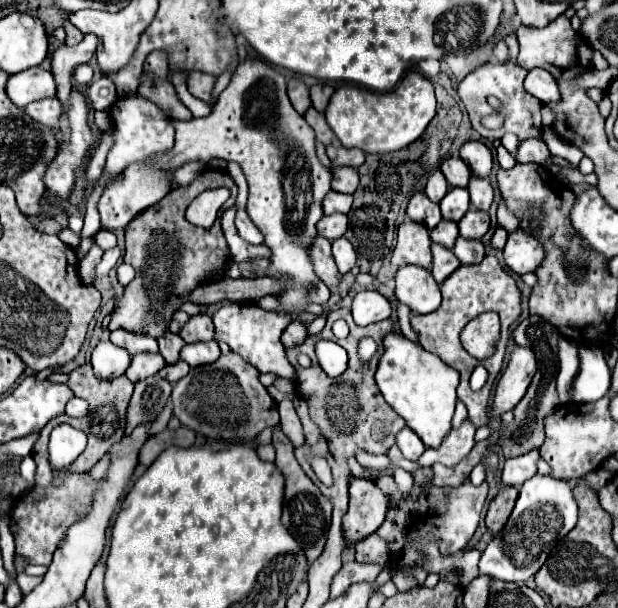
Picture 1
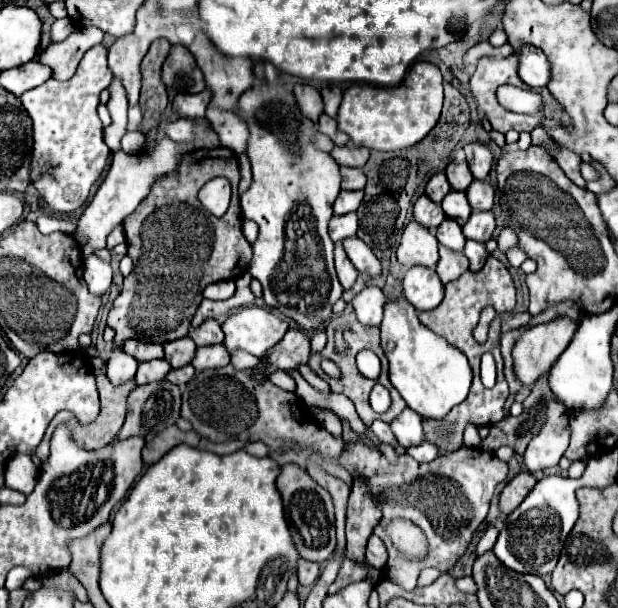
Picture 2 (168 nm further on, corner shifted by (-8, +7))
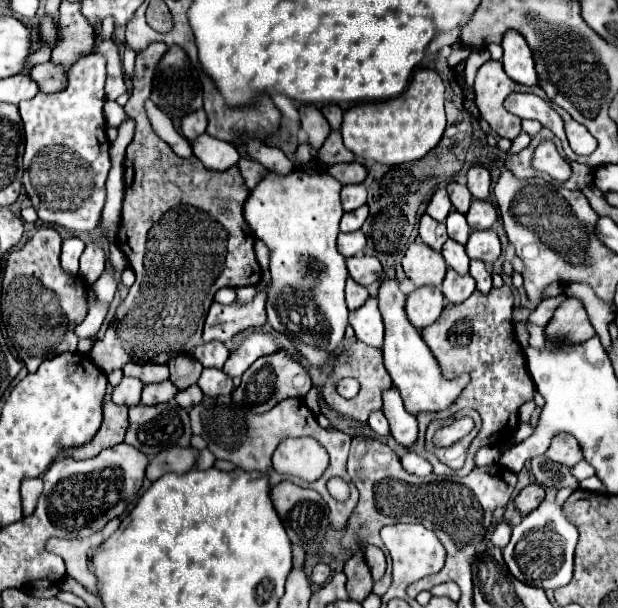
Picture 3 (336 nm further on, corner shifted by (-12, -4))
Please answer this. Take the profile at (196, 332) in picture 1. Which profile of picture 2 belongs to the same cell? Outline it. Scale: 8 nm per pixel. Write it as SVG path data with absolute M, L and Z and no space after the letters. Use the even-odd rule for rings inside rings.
M214 318L204 320L198 328L190 330L188 336L196 342L196 346L210 346L210 344L218 344L224 340L224 332Z

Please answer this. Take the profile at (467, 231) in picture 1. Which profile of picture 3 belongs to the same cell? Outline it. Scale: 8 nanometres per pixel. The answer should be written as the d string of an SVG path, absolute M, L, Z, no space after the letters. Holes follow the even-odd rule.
M472 231L466 243L466 253L470 259L494 263L500 257L500 239L494 231Z

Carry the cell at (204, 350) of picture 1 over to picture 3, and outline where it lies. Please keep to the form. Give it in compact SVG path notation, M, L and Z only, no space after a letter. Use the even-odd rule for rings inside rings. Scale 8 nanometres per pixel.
M204 369L198 379L198 387L204 391L204 395L210 395L210 397L230 395L234 389L232 379L224 375L224 371L220 369Z

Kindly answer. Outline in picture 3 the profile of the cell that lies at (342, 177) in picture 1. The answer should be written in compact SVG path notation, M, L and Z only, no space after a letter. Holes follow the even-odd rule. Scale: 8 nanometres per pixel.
M344 185L342 187L342 207L344 211L354 211L366 203L366 187L364 185Z

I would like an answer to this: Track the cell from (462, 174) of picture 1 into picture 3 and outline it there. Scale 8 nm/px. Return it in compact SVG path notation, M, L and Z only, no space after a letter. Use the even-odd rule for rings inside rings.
M450 183L448 185L448 195L450 195L450 201L454 205L454 209L458 213L468 213L470 209L470 203L472 203L472 193L468 191L466 185L458 185L458 183Z

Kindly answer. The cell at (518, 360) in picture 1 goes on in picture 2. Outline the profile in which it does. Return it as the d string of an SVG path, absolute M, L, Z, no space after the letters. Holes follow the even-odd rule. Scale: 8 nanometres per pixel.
M558 318L548 324L538 324L528 328L520 340L512 348L512 358L514 358L514 376L522 386L532 386L544 372L552 368L552 364L558 360L558 356L568 348L574 332L578 328L578 322L570 318Z

